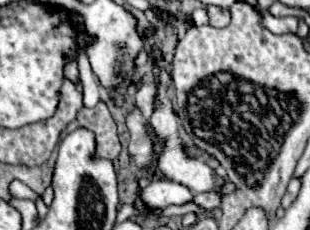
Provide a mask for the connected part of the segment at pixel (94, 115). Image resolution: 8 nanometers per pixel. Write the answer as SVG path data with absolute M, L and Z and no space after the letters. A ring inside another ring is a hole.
M99 102L95 108L81 108L75 120L65 128L65 132L75 130L75 126L87 126L89 130L95 132L97 158L115 160L119 156L121 144L117 138L117 126L103 102Z

